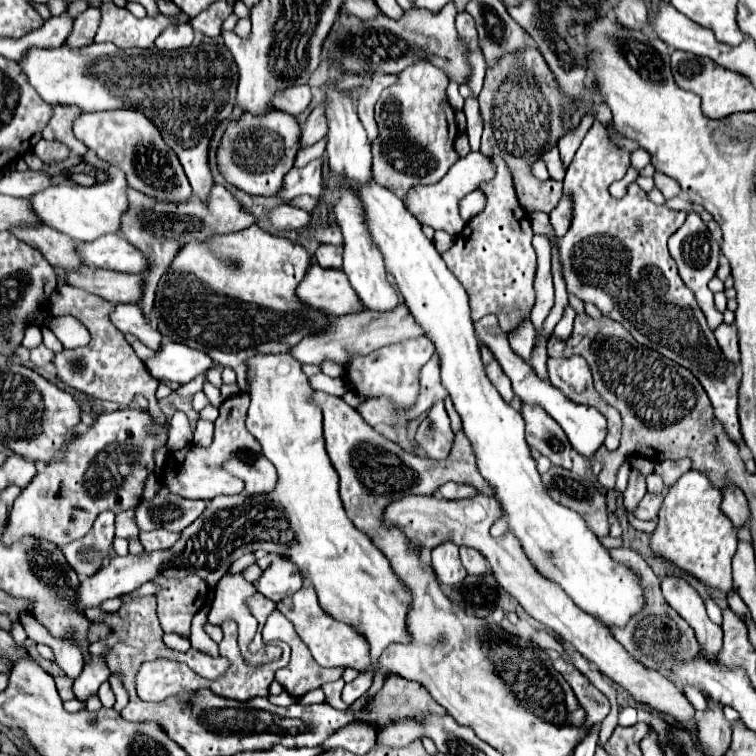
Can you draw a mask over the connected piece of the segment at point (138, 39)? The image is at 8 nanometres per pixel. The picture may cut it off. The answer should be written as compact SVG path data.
M114 2L100 4L102 22L96 32L94 42L112 42L120 48L152 48L154 40L162 32L162 26L172 22L186 22L190 20L184 12L168 18L164 14L136 18L128 8L118 8Z

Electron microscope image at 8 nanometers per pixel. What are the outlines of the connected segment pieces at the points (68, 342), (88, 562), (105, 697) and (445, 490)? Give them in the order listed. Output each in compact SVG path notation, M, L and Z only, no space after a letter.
M74 316L50 318L50 328L56 334L56 338L62 342L64 348L78 348L90 342L90 332Z
M102 512L92 530L84 538L62 546L62 554L80 578L88 578L108 562L112 540L114 540L114 514Z
M102 682L102 686L100 686L100 690L98 690L98 698L102 700L102 706L106 708L112 708L114 706L114 692L112 692L112 688L110 688L110 684L108 682Z
M446 482L444 486L438 488L438 494L446 500L462 500L462 498L472 498L478 492L472 490L470 486L462 486L462 484L454 484L454 482Z

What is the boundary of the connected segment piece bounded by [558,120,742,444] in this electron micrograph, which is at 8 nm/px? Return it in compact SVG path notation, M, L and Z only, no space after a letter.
M594 120L592 128L586 132L570 168L566 170L566 178L564 178L564 194L570 194L572 202L574 202L572 226L570 226L568 234L558 240L568 292L576 294L584 302L596 304L604 316L618 320L628 332L632 332L632 336L642 346L654 348L662 356L674 360L676 364L688 368L690 372L694 372L694 376L700 380L700 384L704 386L704 390L712 402L714 416L724 424L730 440L740 444L742 432L740 432L738 412L736 412L736 406L738 406L736 364L732 364L724 358L724 354L714 338L714 332L708 328L706 318L704 318L702 310L698 308L698 302L694 300L694 294L690 292L690 288L686 288L686 284L682 284L682 278L678 276L678 272L674 268L674 260L666 248L666 240L684 224L686 212L652 204L646 198L646 192L642 192L642 188L638 184L630 184L626 190L626 196L614 198L608 192L608 186L616 180L622 180L628 166L630 166L630 152L618 148L610 140L608 128L602 122Z

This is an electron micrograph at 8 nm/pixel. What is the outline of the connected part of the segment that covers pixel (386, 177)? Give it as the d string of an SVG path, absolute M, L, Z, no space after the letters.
M426 60L412 64L398 74L398 82L388 86L376 104L376 122L380 140L374 144L374 180L406 200L410 186L440 182L450 166L460 160L454 150L458 128L454 124L454 110L446 96L448 80Z

